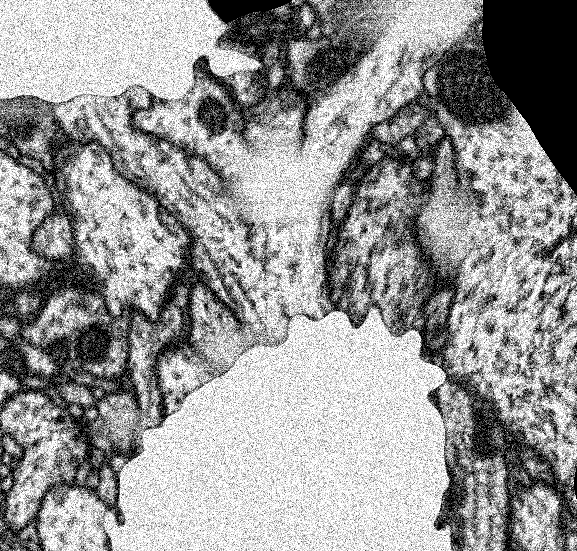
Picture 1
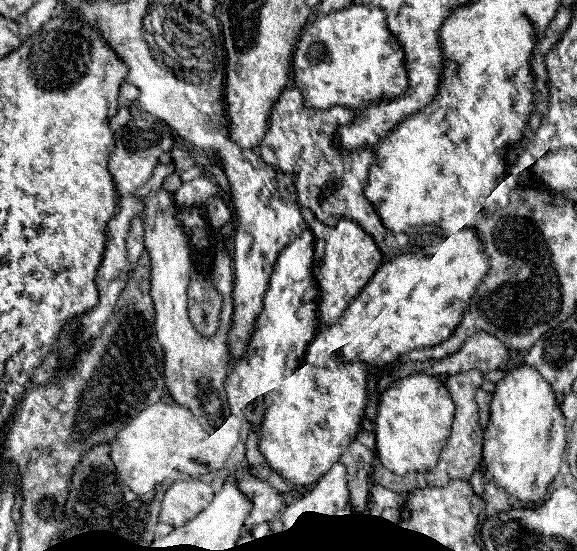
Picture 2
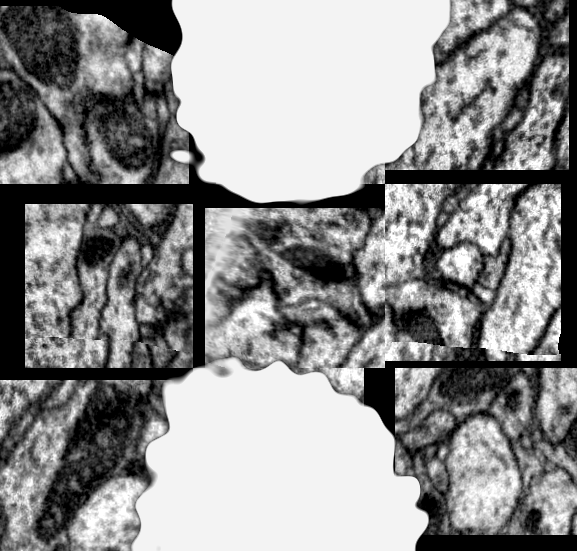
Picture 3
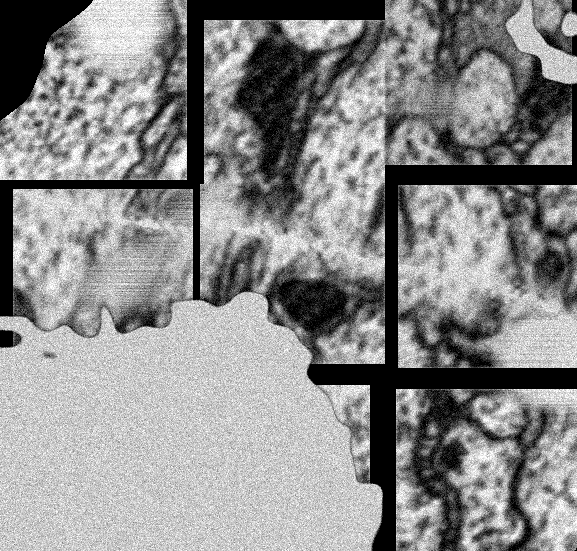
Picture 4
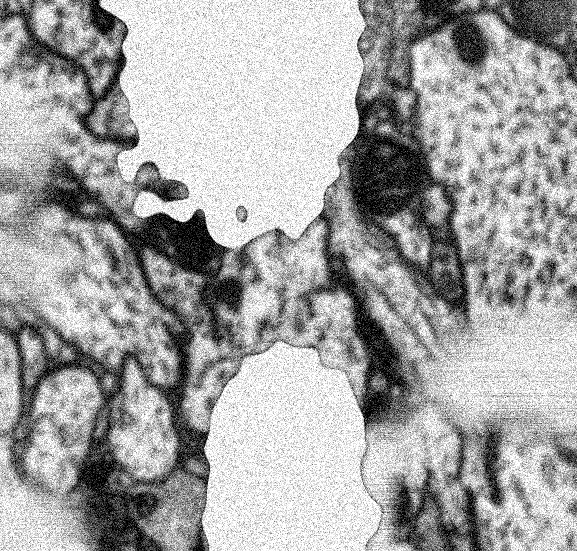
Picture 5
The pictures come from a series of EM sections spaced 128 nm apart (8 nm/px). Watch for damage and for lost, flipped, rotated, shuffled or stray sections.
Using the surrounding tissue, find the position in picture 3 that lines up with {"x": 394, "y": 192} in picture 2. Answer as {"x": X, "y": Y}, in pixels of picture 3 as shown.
{"x": 370, "y": 286}

